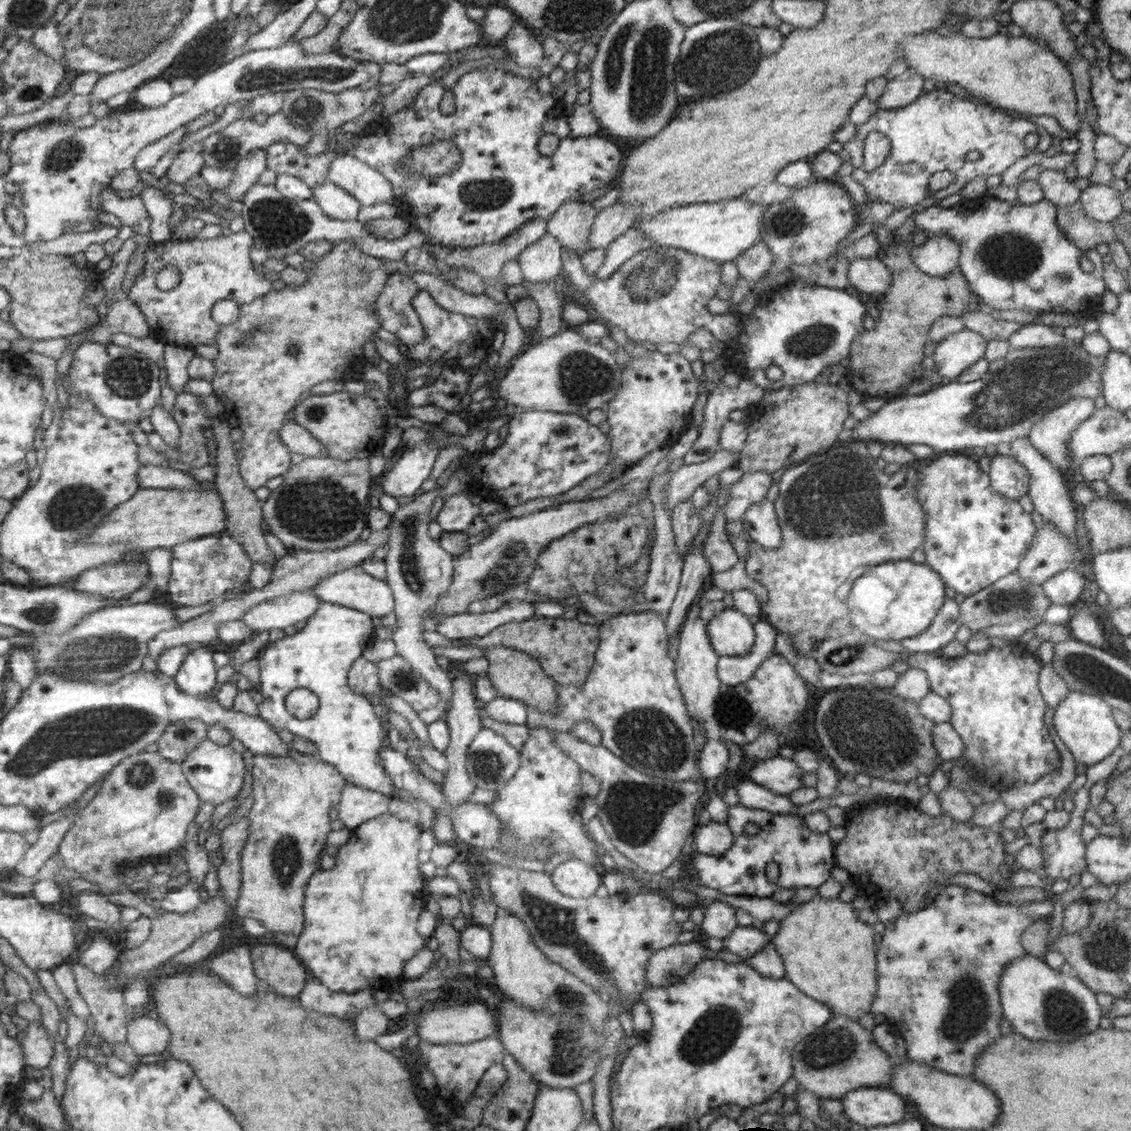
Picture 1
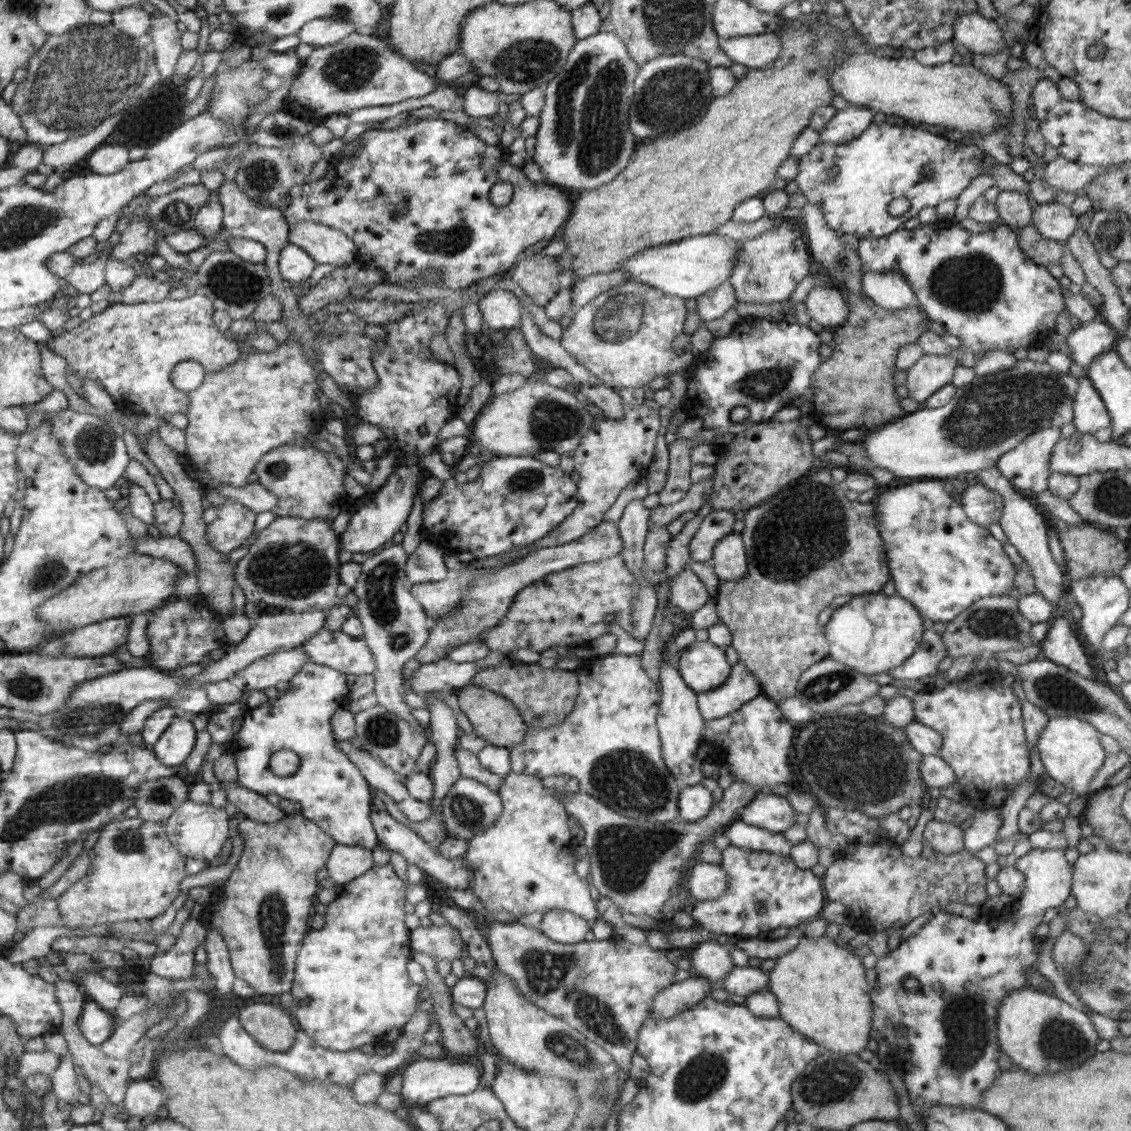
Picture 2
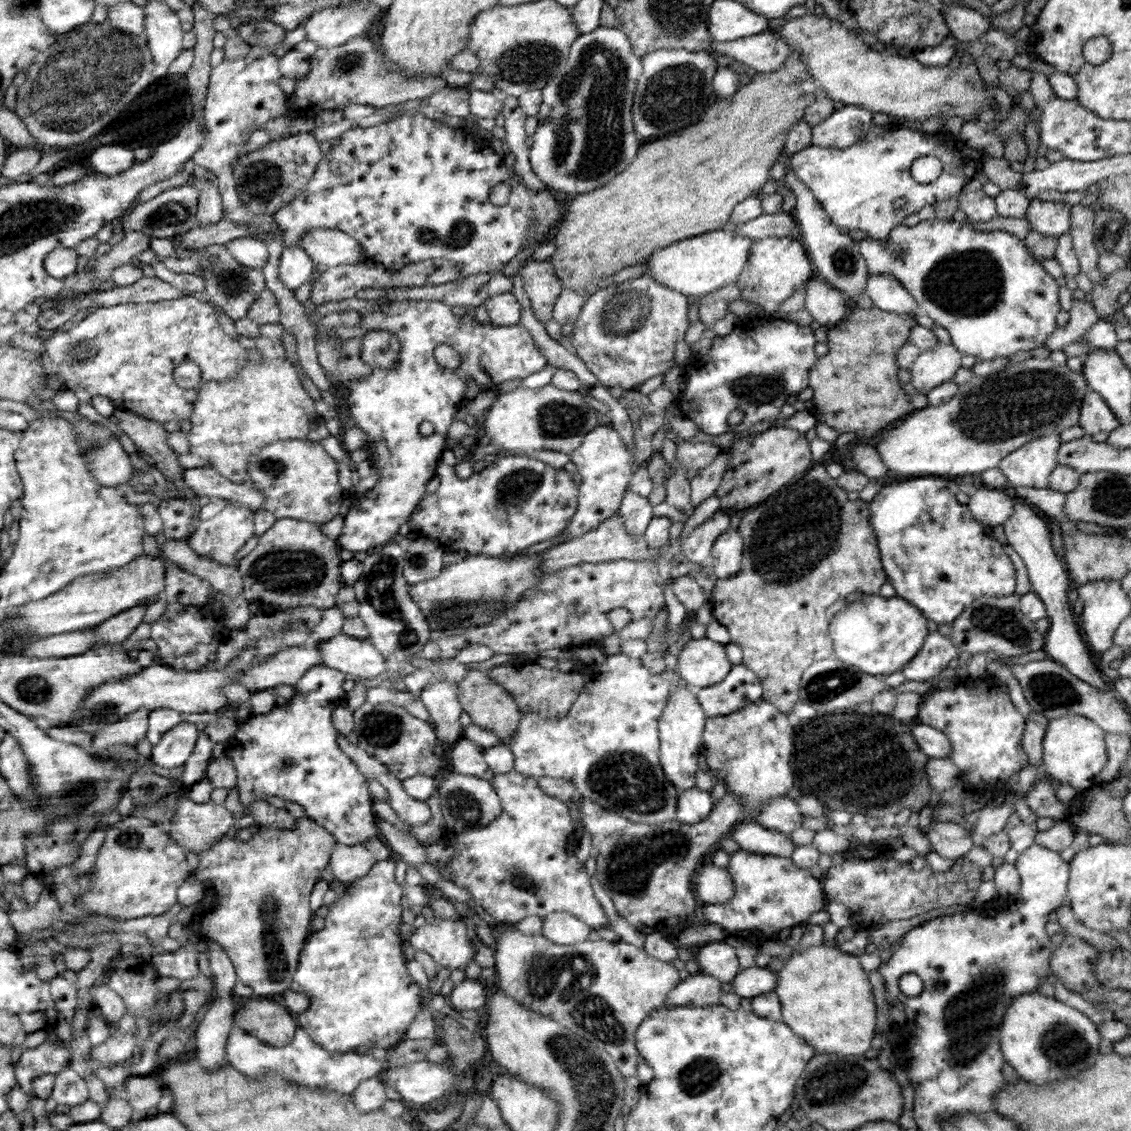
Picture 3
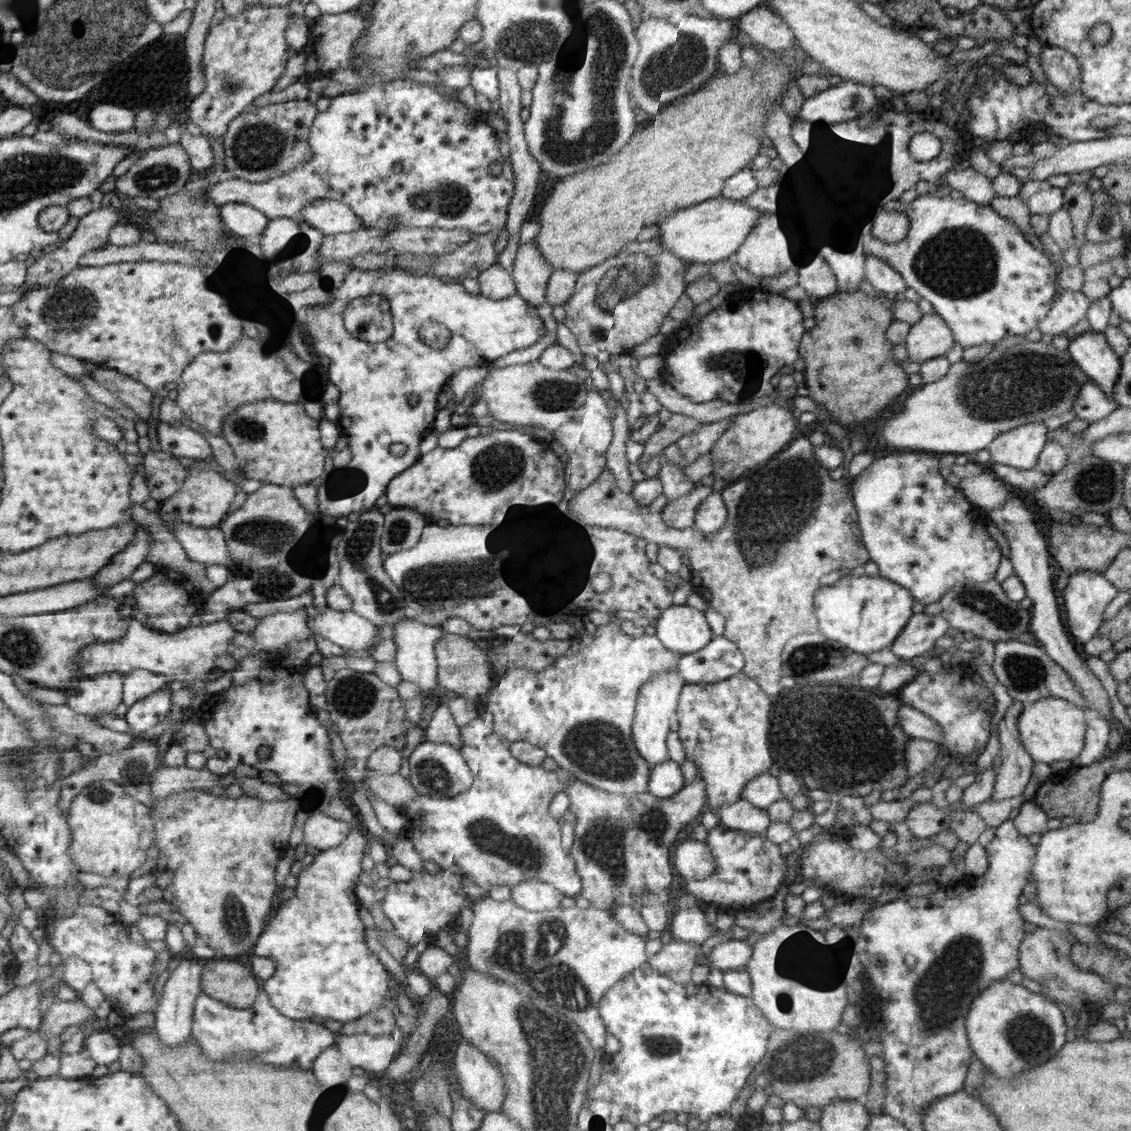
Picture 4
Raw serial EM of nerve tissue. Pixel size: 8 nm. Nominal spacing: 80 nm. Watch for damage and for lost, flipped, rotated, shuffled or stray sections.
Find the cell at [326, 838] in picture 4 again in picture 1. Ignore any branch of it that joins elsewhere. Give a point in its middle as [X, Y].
[358, 804]

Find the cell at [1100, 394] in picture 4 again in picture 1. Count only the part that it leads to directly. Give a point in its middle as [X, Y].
[1121, 389]

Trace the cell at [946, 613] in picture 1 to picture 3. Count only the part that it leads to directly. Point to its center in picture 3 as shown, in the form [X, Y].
[934, 657]

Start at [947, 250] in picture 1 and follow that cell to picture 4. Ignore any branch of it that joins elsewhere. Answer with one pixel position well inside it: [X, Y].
[880, 274]

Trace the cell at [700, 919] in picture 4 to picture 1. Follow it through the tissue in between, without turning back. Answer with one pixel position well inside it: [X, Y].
[718, 920]

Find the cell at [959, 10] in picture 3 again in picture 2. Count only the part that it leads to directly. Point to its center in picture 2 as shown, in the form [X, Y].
[982, 36]

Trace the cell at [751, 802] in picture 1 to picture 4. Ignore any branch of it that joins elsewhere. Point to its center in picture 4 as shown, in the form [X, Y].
[740, 816]

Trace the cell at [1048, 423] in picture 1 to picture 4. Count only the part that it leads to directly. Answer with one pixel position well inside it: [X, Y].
[1019, 449]

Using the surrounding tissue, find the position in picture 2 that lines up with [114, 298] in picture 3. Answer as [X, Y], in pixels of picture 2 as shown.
[114, 298]

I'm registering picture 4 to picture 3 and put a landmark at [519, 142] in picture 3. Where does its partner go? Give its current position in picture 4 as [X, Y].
[515, 117]

